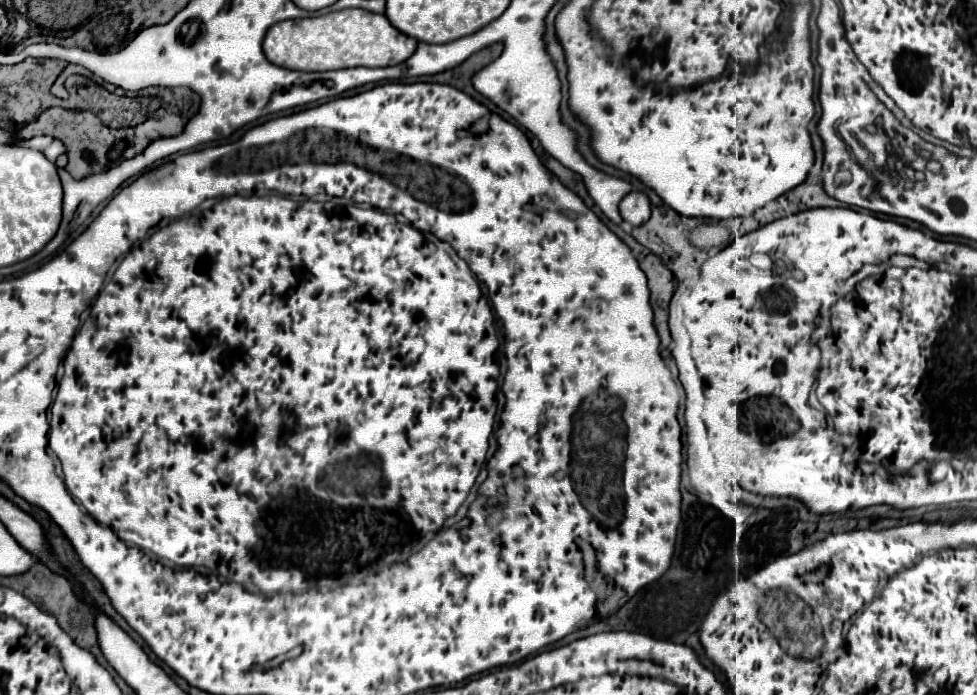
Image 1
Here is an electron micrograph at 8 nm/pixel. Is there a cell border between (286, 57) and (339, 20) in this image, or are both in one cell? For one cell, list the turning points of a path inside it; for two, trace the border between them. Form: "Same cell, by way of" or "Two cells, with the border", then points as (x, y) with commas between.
Same cell, by way of (289, 58), (314, 34)

